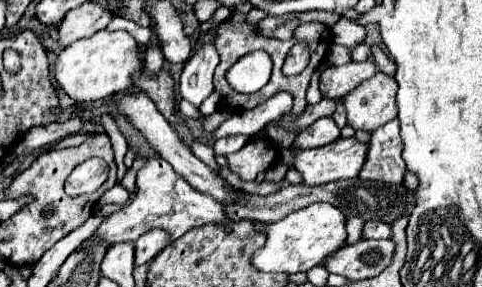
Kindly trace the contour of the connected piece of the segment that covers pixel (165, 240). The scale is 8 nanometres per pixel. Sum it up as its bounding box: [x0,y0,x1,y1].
[135,229,170,265]

